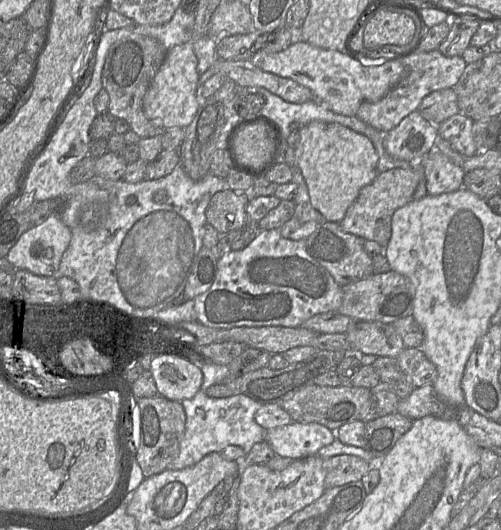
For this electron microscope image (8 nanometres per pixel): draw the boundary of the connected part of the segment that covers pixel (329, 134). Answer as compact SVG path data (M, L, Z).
M312 121L300 127L292 135L292 147L310 201L327 221L340 223L361 189L372 183L378 174L378 154L372 142L338 123Z

